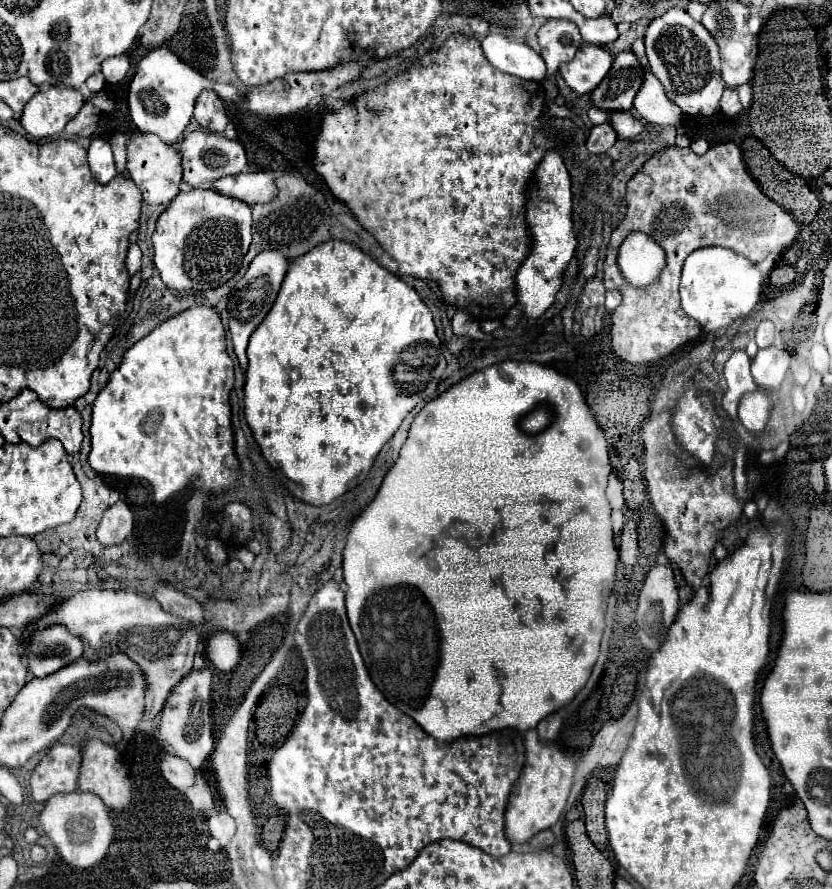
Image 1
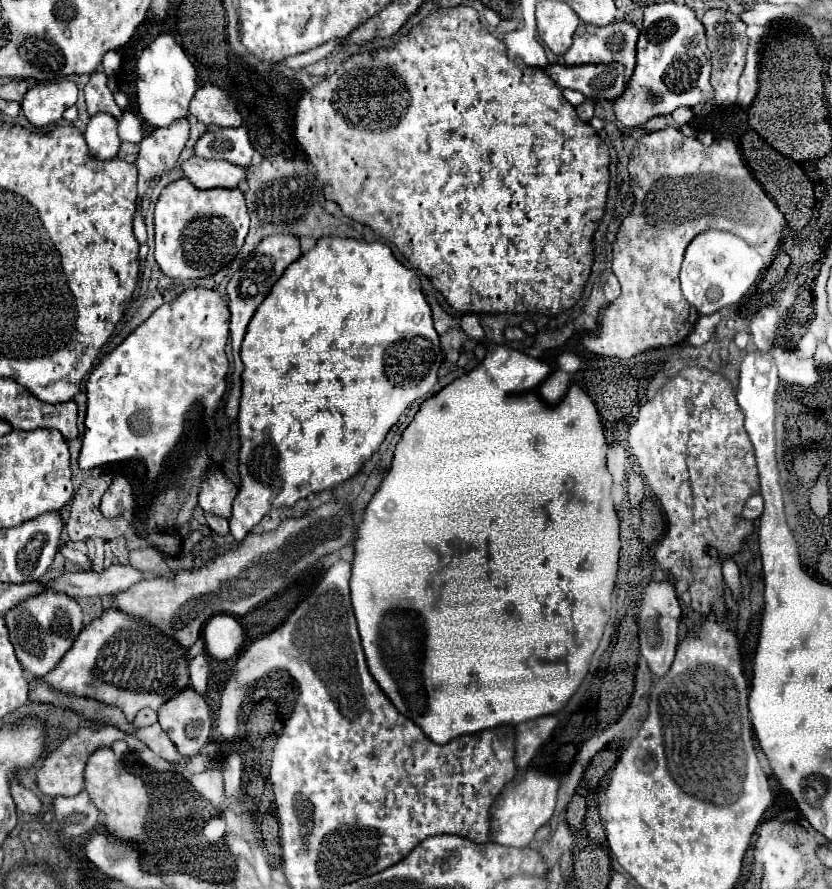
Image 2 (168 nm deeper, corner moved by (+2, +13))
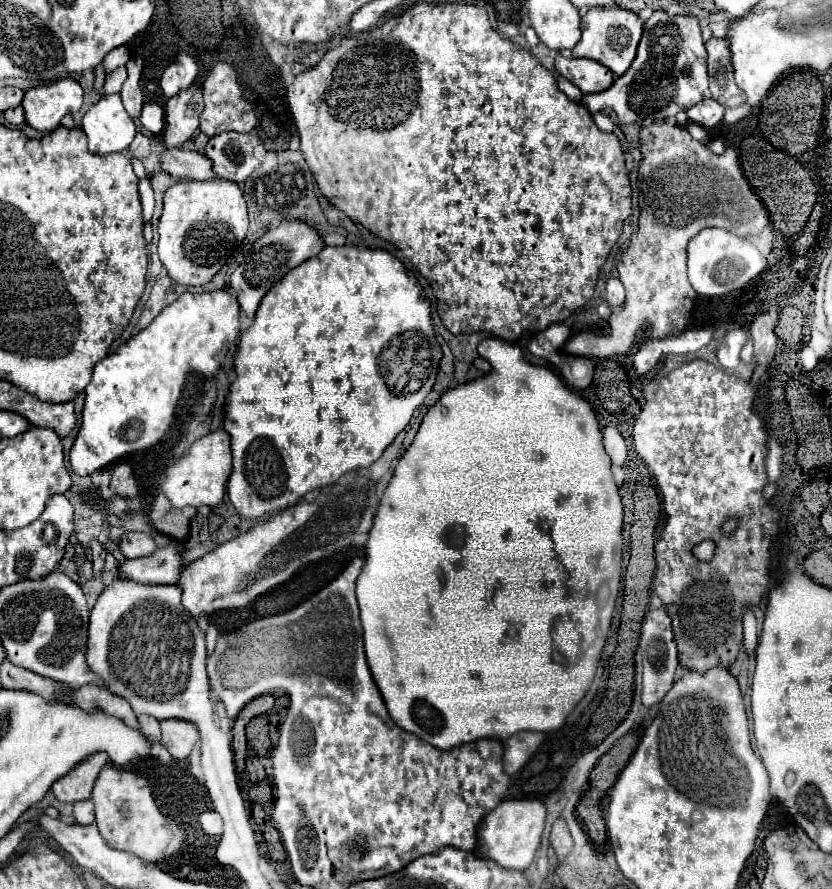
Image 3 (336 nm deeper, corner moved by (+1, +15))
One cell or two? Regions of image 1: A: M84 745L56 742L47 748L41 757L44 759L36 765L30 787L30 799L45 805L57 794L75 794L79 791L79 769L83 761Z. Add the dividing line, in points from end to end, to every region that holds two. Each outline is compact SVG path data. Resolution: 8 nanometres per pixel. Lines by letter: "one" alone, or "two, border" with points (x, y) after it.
A: one

